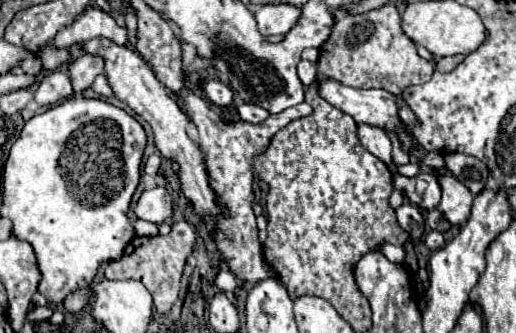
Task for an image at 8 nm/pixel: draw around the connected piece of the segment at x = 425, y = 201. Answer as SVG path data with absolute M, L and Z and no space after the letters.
M419 173L417 179L427 181L427 187L425 187L423 195L421 195L419 207L421 207L421 209L427 209L427 211L429 211L429 209L435 209L435 207L439 205L439 199L441 199L441 185L439 185L437 177L435 177L433 173Z

